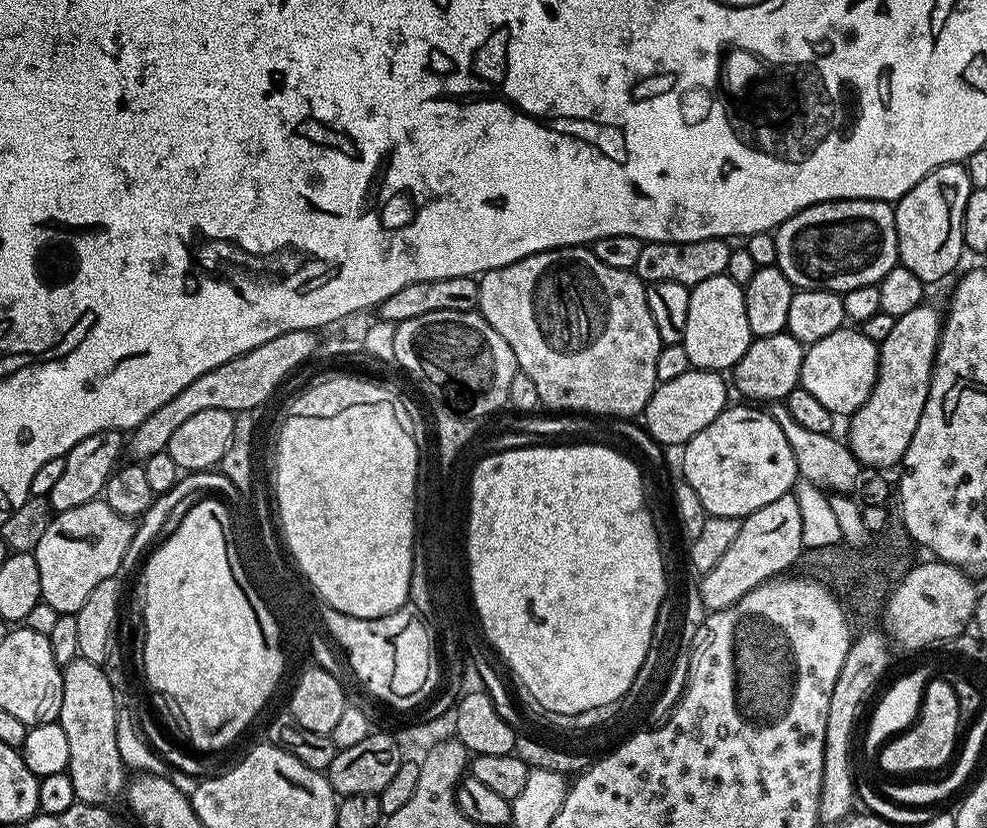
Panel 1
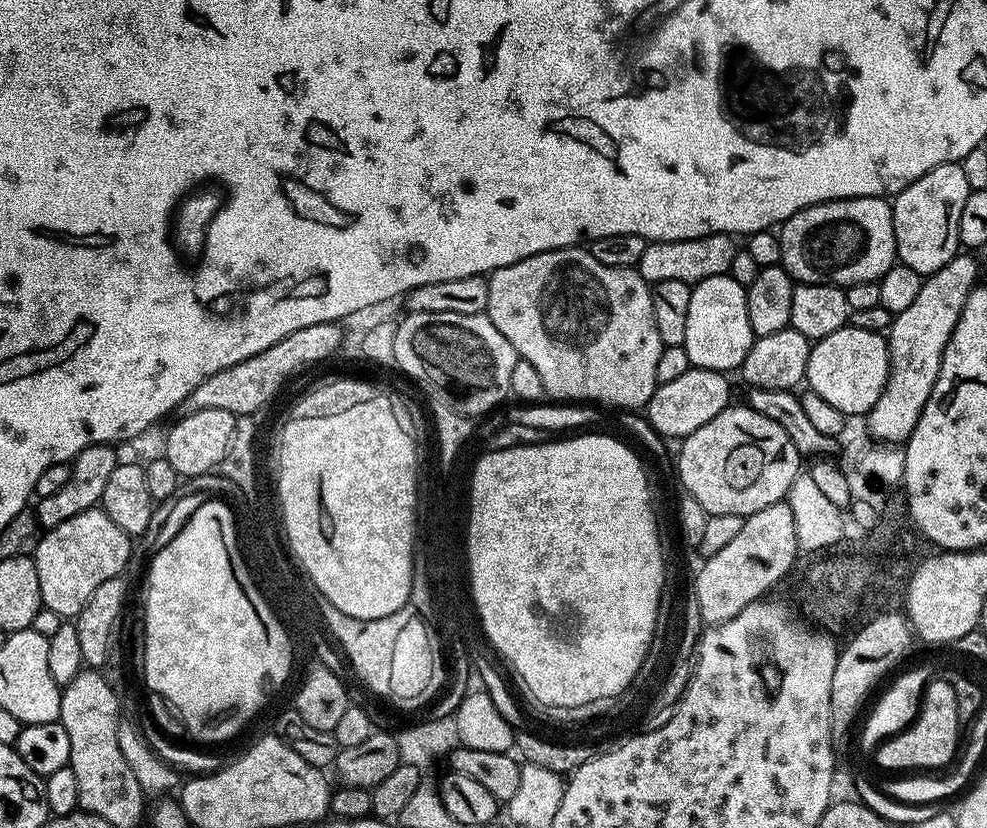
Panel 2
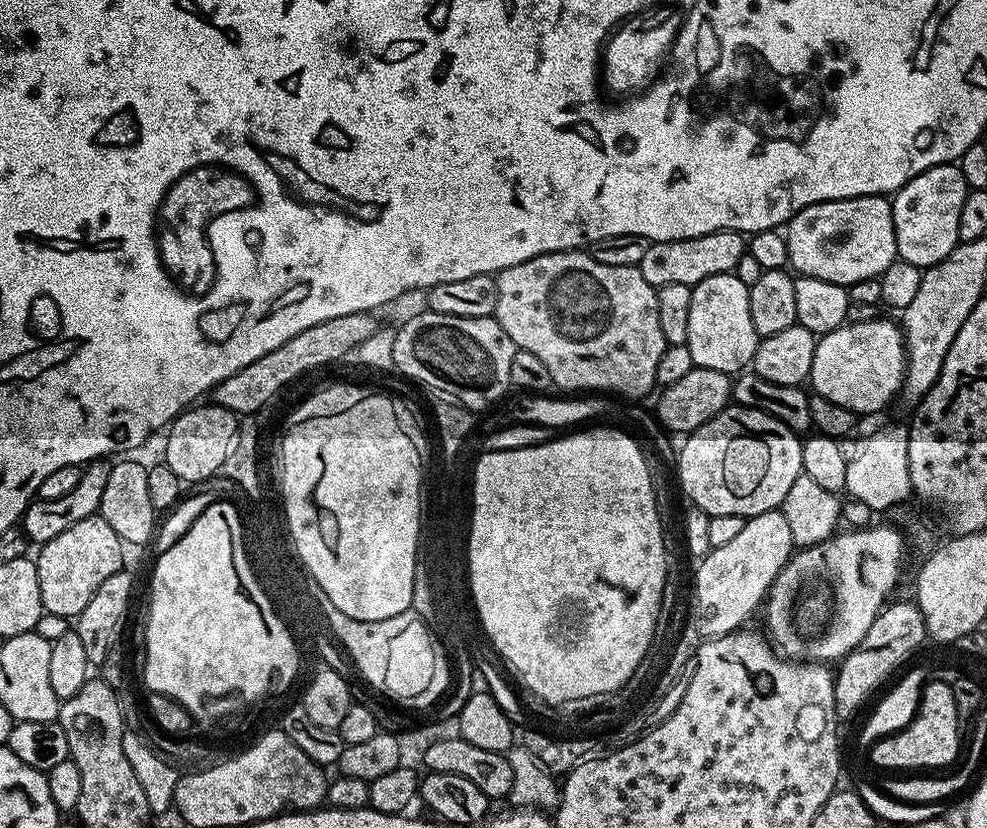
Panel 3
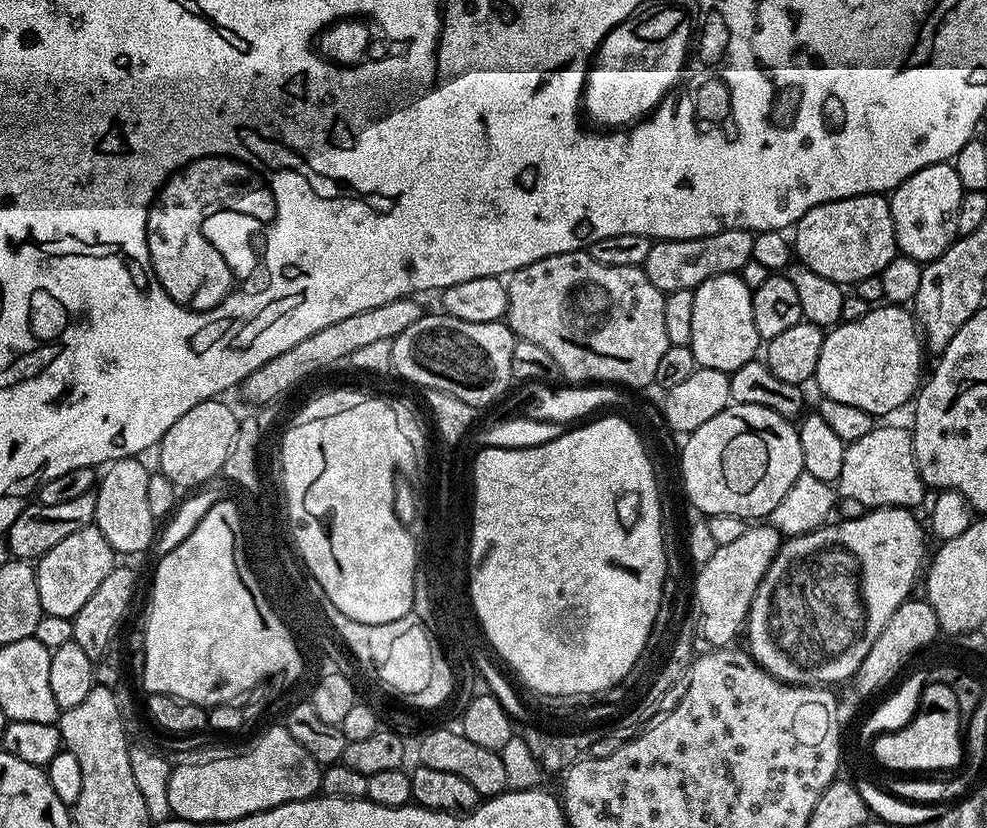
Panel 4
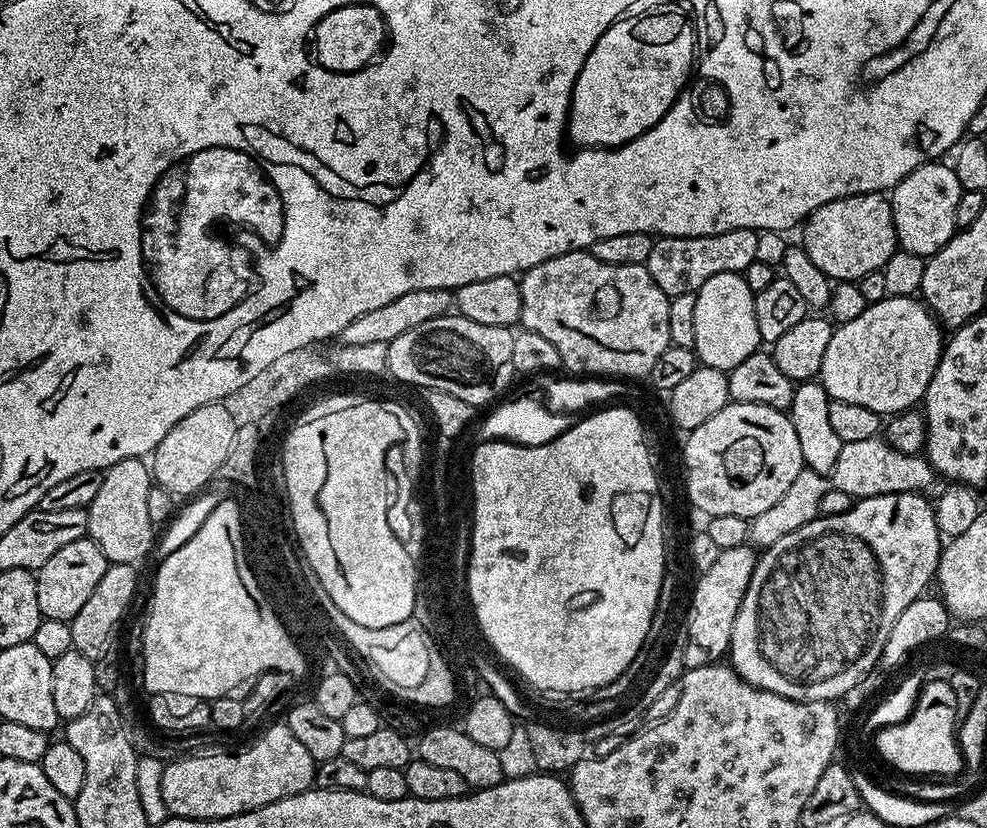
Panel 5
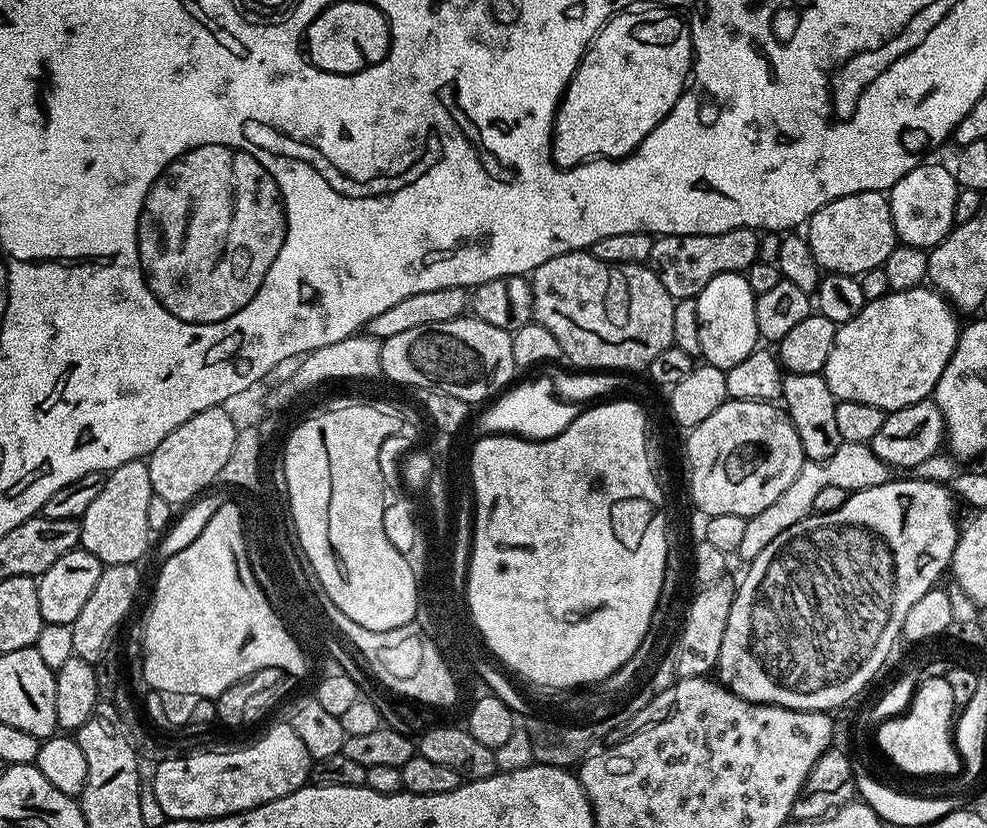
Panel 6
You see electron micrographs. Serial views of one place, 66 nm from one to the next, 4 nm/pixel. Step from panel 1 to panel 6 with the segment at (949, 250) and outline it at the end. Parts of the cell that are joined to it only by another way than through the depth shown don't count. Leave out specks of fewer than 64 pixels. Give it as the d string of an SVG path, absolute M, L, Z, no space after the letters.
M921 162L917 168L907 172L887 193L888 205L890 206L890 214L894 222L897 241L901 244L918 246L925 250L931 250L937 244L942 243L956 224L956 219L954 218L954 202L956 201L957 191L958 185L951 167L943 168L940 164Z

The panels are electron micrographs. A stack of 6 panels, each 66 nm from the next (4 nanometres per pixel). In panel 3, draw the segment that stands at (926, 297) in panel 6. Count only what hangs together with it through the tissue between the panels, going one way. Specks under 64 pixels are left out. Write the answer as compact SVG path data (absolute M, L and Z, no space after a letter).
M877 318L872 321L845 322L838 330L819 337L814 350L814 362L810 384L813 384L815 395L826 398L830 402L838 402L838 406L846 406L846 410L857 414L863 412L880 412L892 399L901 395L904 387L904 334L899 323Z

